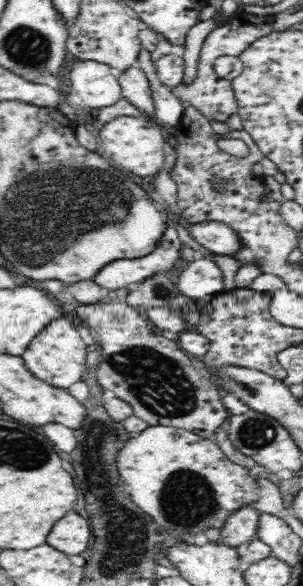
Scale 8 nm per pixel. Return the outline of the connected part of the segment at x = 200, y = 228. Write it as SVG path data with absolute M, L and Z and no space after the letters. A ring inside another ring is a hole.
M222 222L189 223L186 230L199 246L203 246L211 253L232 256L240 249L237 233Z

